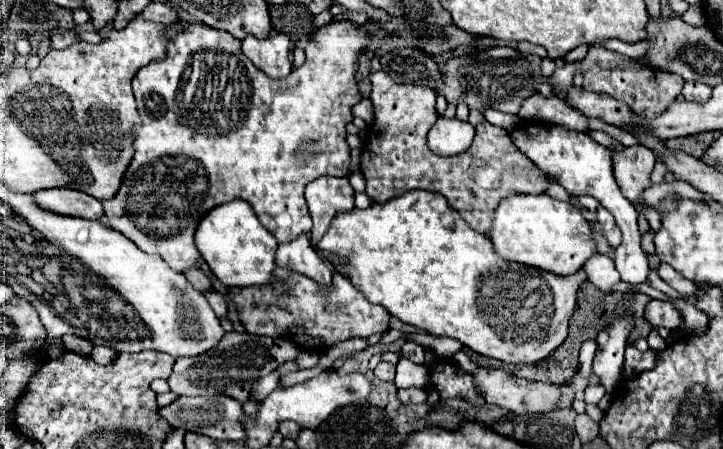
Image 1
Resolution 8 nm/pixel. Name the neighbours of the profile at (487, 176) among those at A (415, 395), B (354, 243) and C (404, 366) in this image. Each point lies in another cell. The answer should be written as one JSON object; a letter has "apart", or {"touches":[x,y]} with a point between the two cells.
{"A":"apart","B":{"touches":[447,202]},"C":"apart"}

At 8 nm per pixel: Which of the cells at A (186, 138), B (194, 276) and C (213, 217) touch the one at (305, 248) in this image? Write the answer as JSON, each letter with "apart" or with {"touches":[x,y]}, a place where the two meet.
{"A":{"touches":[294,238]},"B":"apart","C":{"touches":[274,255]}}

